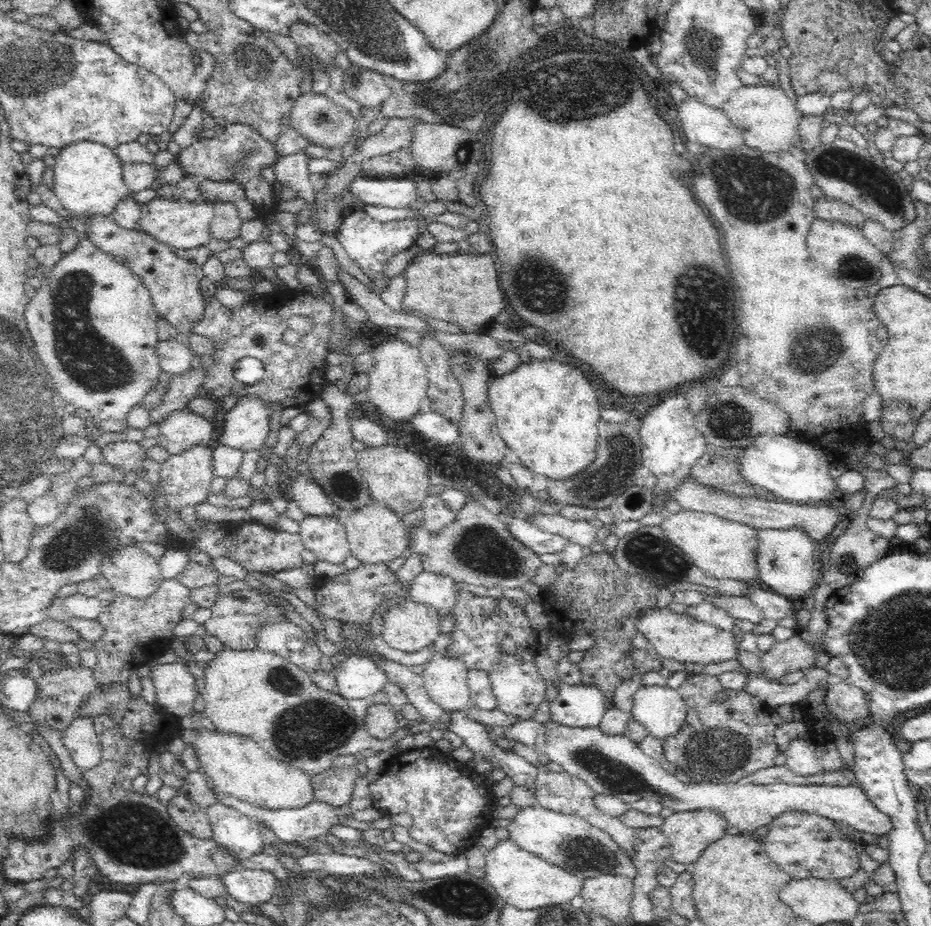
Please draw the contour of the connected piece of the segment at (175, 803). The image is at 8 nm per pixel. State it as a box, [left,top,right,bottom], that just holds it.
[167,794,212,839]

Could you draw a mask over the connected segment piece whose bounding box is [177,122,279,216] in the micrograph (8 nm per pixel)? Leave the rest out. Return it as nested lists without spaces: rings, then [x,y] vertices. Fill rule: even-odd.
[[[232,122],[230,128],[225,128],[222,134],[216,134],[215,138],[194,140],[191,146],[181,150],[177,154],[177,163],[182,166],[184,174],[194,175],[201,180],[214,182],[238,182],[245,189],[246,199],[257,209],[260,216],[266,216],[275,212],[278,200],[274,197],[274,191],[270,183],[264,180],[260,169],[271,167],[278,160],[275,144],[264,139],[254,130],[253,126],[246,126],[239,122]]]

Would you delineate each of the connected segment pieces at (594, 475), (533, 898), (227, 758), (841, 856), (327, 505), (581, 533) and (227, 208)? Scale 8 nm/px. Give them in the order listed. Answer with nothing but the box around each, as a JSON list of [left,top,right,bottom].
[[542,418,643,508],[485,837,583,910],[178,729,315,810],[762,810,860,880],[289,474,338,519],[533,512,598,548],[210,202,243,241]]

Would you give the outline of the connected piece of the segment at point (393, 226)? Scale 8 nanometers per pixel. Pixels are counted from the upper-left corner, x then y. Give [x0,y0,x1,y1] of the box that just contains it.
[334,211,420,281]

